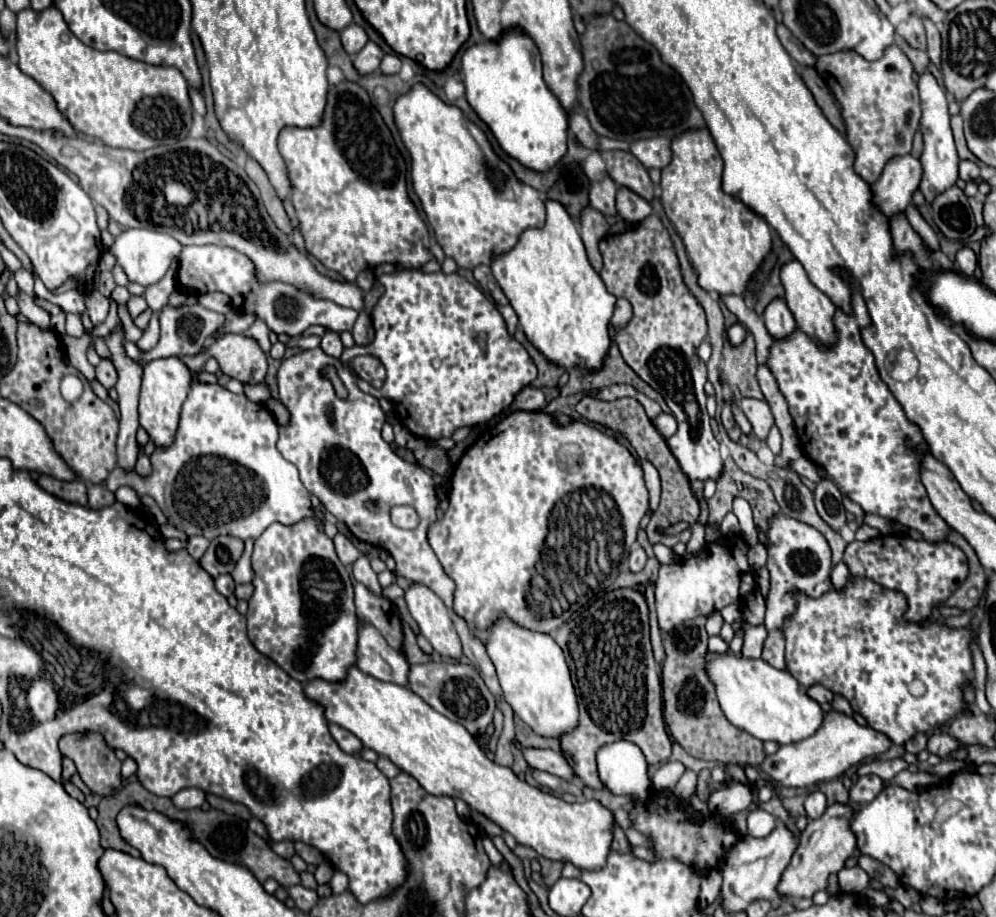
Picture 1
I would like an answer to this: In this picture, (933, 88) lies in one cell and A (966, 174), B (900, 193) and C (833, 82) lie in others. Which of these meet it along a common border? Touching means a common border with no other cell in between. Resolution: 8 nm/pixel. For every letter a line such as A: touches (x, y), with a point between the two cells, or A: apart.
A: touches (957, 169)
B: touches (921, 172)
C: touches (920, 104)

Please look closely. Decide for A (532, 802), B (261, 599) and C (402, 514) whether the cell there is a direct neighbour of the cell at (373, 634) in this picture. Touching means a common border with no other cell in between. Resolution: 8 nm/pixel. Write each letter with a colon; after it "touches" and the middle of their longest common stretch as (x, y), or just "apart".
A: touches (380, 679)
B: touches (356, 646)
C: apart

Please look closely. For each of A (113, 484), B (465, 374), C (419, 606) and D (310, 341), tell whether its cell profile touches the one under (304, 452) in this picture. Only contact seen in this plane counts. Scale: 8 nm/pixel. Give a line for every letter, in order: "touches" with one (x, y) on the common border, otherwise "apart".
A: touches (293, 464)
B: touches (364, 391)
C: touches (434, 593)
D: touches (310, 349)

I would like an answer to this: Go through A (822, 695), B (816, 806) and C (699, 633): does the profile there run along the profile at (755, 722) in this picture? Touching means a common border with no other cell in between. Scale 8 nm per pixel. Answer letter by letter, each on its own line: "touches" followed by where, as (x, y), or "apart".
A: touches (811, 698)
B: apart
C: touches (720, 706)

